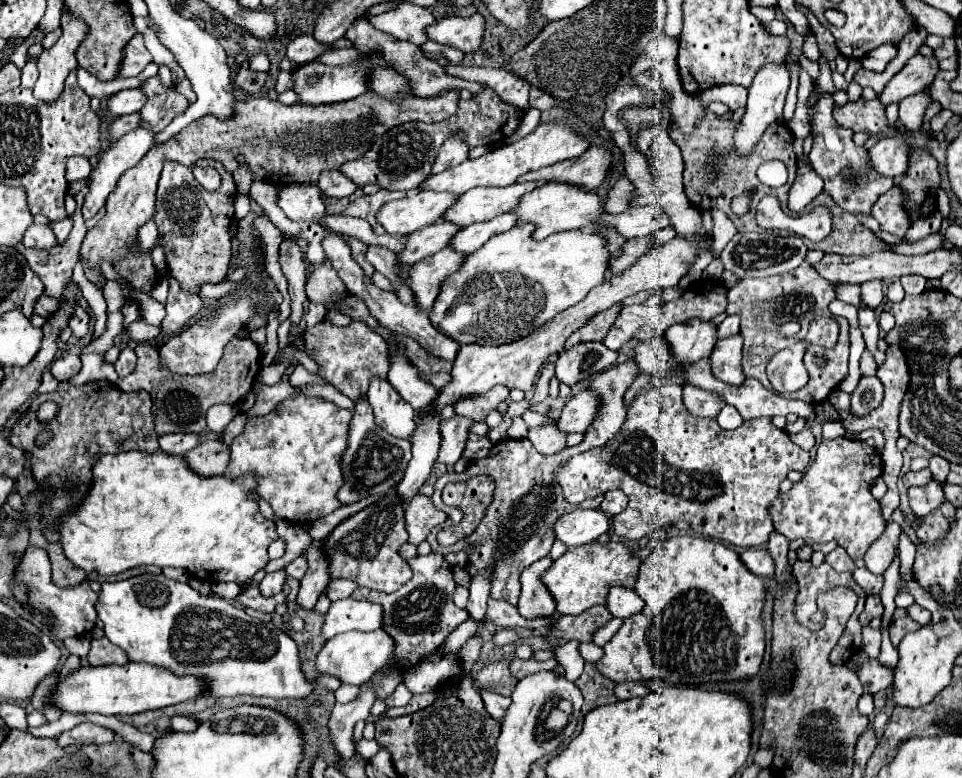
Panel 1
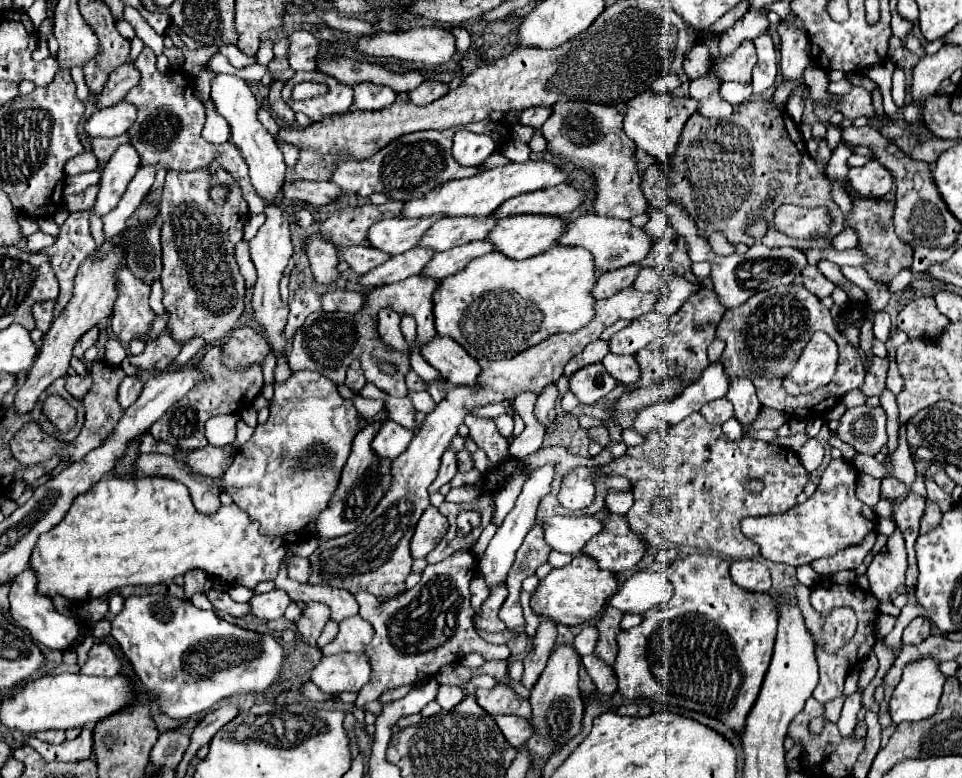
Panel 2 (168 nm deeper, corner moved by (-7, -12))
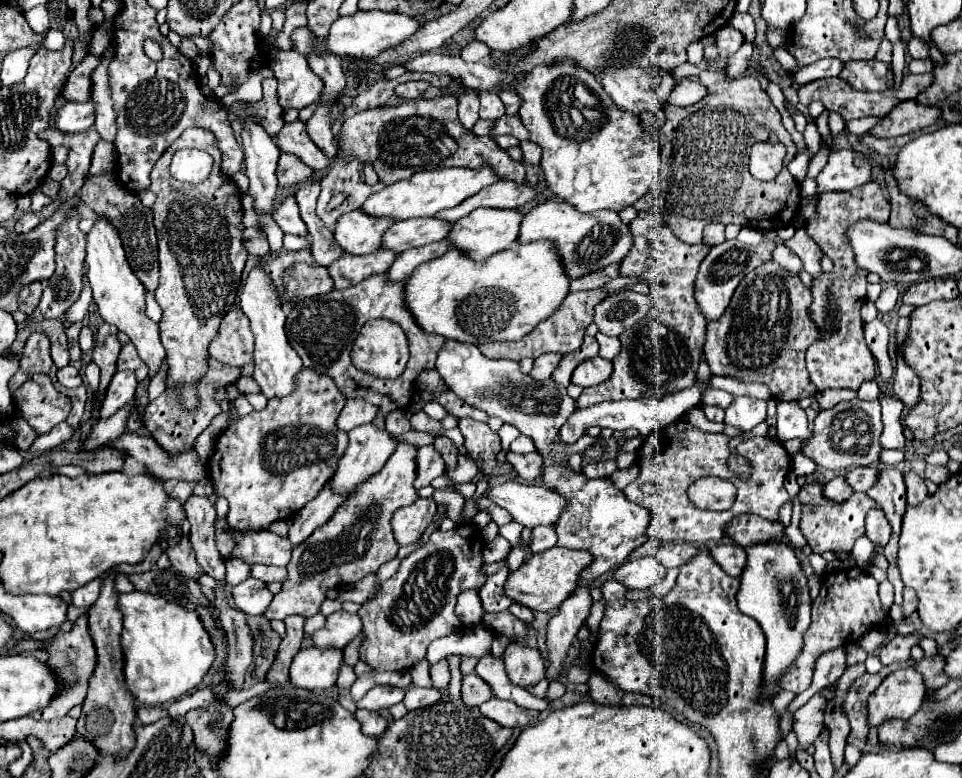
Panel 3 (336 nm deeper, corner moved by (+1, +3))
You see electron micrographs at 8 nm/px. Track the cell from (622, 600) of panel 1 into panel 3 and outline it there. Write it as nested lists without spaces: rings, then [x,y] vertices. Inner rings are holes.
[[[641,557],[635,561],[627,561],[617,569],[617,581],[627,585],[629,589],[649,589],[655,583],[665,579],[667,569],[655,557]]]

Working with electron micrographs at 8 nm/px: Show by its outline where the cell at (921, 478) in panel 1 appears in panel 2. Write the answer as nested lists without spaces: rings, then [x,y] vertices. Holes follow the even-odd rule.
[[[895,478],[881,480],[881,498],[895,500],[895,498],[901,498],[905,492],[907,492],[907,488],[903,486],[903,482],[899,482]]]

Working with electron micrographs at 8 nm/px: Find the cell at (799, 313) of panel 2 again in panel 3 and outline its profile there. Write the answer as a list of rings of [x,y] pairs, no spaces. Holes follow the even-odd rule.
[[[767,261],[755,271],[747,273],[735,289],[723,317],[719,317],[719,321],[707,323],[705,359],[711,367],[711,373],[733,377],[743,383],[763,383],[779,401],[799,401],[809,395],[815,395],[817,389],[815,385],[811,385],[809,373],[805,369],[805,349],[813,341],[819,341],[819,329],[815,329],[815,321],[811,321],[809,305],[811,291],[801,283],[797,275],[789,273],[775,261]]]

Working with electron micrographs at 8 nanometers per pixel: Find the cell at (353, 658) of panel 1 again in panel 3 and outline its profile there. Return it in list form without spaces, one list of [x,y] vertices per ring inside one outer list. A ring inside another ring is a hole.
[[[335,647],[301,649],[291,663],[289,681],[293,683],[293,687],[303,687],[309,691],[331,689],[337,681],[341,663],[343,663],[343,649]]]

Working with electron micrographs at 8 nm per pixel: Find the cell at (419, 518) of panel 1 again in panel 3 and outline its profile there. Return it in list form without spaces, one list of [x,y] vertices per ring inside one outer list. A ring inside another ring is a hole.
[[[433,497],[417,499],[413,505],[403,507],[393,517],[393,533],[399,545],[411,545],[419,541],[423,531],[431,525],[437,513],[437,503]]]

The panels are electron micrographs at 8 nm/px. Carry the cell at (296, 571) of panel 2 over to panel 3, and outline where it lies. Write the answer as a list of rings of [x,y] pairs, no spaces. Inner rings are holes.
[[[263,529],[253,531],[249,535],[239,535],[233,557],[239,557],[251,565],[263,563],[285,567],[287,561],[291,561],[291,551],[293,551],[291,541]]]

